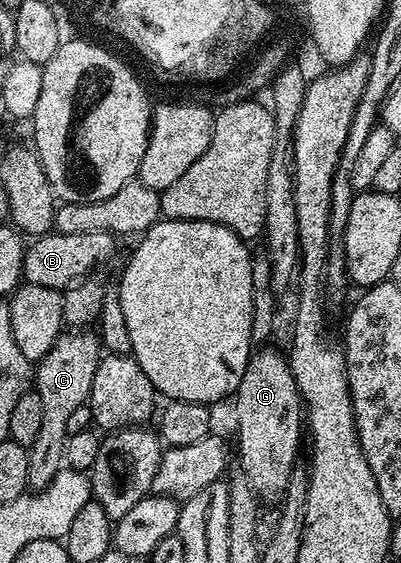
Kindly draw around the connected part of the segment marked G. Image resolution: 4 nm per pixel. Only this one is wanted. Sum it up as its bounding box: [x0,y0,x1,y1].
[236,346,302,500]

